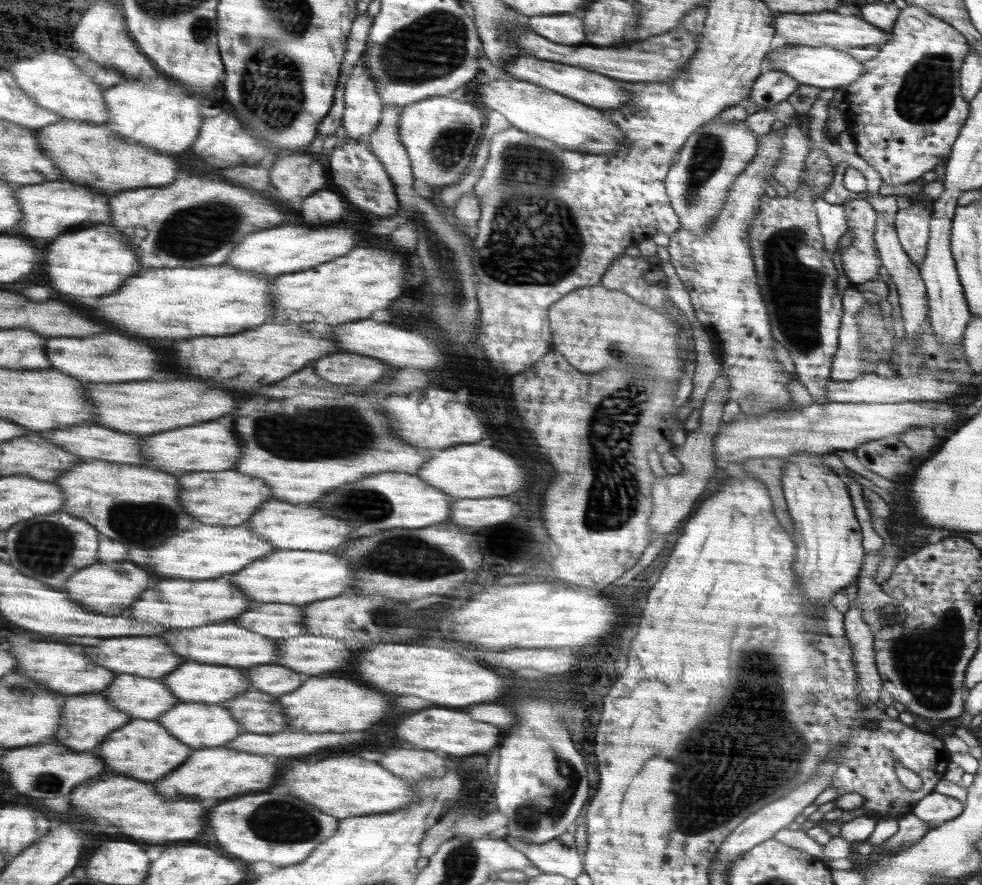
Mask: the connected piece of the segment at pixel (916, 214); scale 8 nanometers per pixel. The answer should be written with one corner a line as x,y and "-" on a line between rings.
910,205
910,209
897,210
893,224
909,260
920,267
927,256
927,244
931,238
931,228
928,228
930,208

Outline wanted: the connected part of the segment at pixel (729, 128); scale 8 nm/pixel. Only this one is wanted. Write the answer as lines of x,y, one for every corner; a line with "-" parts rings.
717,118
690,134
665,182
666,193
672,209
678,215
680,227
690,229
694,235
702,235
709,228
711,220
720,215
718,211
725,204
730,185
754,158
758,141
744,121
718,124

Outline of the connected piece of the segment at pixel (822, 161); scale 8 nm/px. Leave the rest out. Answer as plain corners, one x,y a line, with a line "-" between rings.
798,119
801,137
810,141
810,152
804,160
804,172
800,178
800,188
785,198
770,198
764,195
764,212
752,228
752,248
756,248
756,268
760,268
760,284
764,284
764,296
768,296
768,308
772,308
772,328
776,328
776,341
790,352
795,364
797,379
808,389
813,402
826,404
828,380
831,380
831,367
834,366
836,351
839,350
839,330
843,320
842,296
836,294
838,270
832,258
824,250
824,236
820,234
818,212
814,203
823,198
834,178
835,167
828,153
817,145
804,130
807,124

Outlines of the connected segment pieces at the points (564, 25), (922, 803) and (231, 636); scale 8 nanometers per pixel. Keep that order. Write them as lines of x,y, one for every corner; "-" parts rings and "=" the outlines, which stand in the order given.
570,14
560,16
532,16
532,30
540,32
540,36
548,36
548,40
556,40
558,44
580,44
584,42
582,20
=
934,790
916,803
912,813
935,826
953,820
964,811
964,808
964,802
=
222,622
222,624
208,624
202,628
170,632
164,636
166,640
172,640
176,644
176,652
180,648
180,654
190,660
210,662
210,664
232,664
232,666
256,666
256,664
270,664
278,658
278,646
276,640
270,640
266,636
260,636
256,632
250,632
234,622

